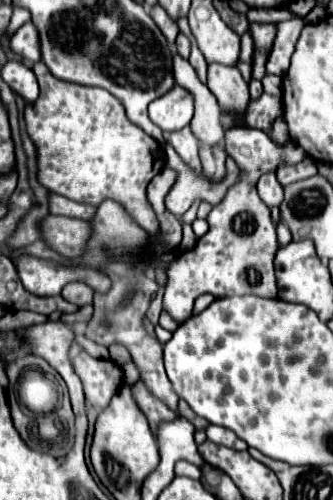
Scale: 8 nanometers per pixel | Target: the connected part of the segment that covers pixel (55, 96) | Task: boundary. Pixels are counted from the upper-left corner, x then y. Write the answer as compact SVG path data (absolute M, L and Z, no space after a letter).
M43 61L35 63L33 71L37 75L41 95L35 103L25 107L25 121L27 121L27 131L31 139L35 141L37 153L39 153L39 183L45 185L51 193L65 195L71 201L79 201L79 203L99 205L103 199L115 199L121 205L125 205L125 209L133 215L133 219L145 231L155 235L157 219L155 219L153 209L147 203L145 191L147 191L149 181L165 165L165 155L163 155L161 145L127 119L125 107L109 91L99 89L99 87L83 87L83 85L59 81L49 73Z

